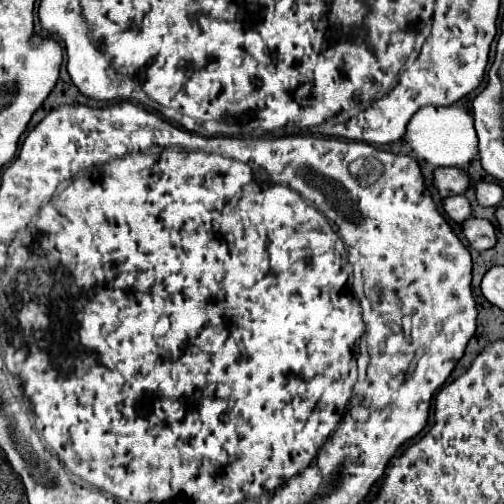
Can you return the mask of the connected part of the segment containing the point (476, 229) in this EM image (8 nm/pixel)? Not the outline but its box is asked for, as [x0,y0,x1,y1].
[464,217,496,251]

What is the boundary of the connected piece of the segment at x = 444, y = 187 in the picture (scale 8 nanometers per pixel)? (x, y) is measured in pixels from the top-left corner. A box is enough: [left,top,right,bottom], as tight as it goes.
[434,167,472,197]

